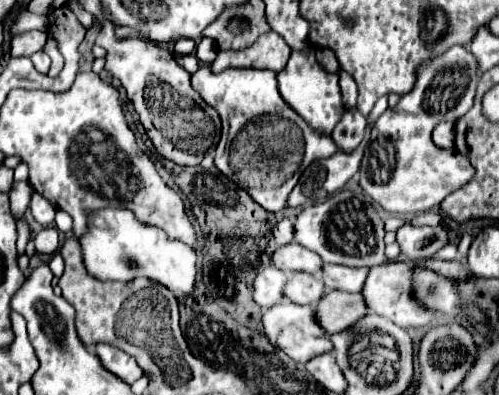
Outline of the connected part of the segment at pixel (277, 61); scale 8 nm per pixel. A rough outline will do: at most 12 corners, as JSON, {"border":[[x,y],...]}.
{"border":[[268,32],[248,50],[218,52],[210,68],[280,72],[288,44]]}

